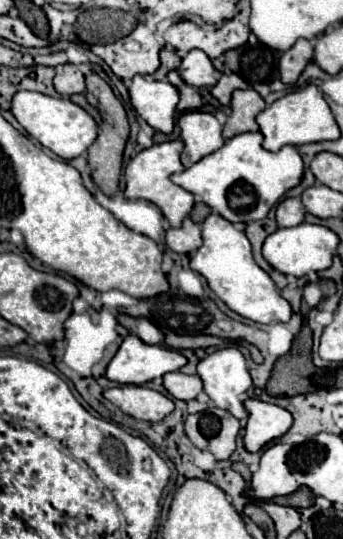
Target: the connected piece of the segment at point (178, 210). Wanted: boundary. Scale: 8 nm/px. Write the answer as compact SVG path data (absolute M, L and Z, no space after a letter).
M171 140L171 142L163 142L163 144L153 144L151 148L139 152L125 168L125 196L127 198L141 198L147 202L153 202L155 206L159 206L163 210L163 216L169 220L169 224L173 228L179 228L183 218L189 216L191 208L195 206L195 198L191 192L183 190L181 186L173 184L169 180L169 176L173 172L181 172L185 170L179 156L183 150L183 142L181 140Z

